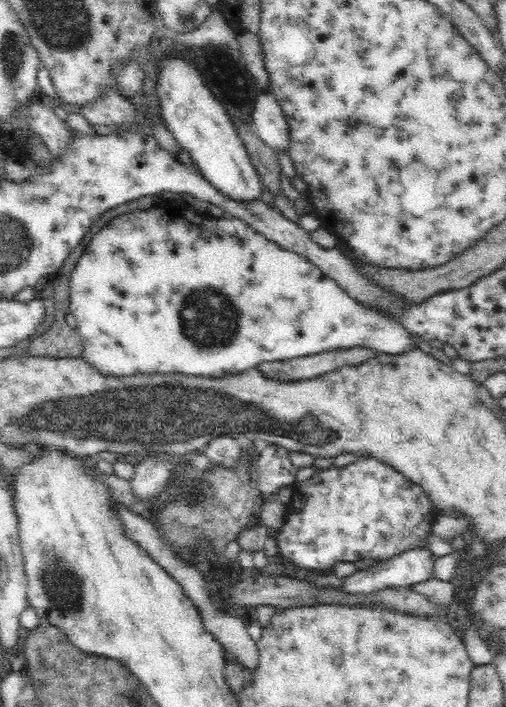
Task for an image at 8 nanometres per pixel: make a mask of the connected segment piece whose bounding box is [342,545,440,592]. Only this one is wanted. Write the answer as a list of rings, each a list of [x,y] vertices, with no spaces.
[[[426,545],[414,546],[388,560],[374,563],[367,570],[356,572],[342,585],[350,592],[372,592],[384,586],[410,587],[434,577],[439,558]]]

